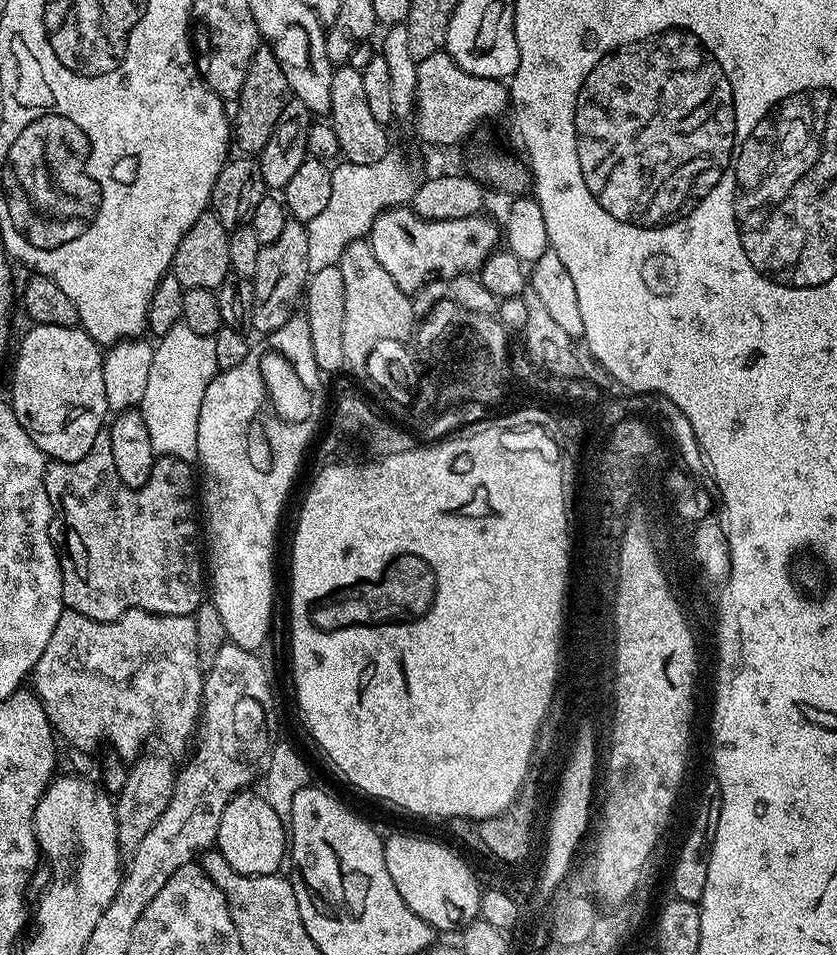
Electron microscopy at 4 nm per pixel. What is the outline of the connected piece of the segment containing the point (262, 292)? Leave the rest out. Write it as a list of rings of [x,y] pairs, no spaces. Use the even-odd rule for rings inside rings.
[[[290,218],[286,226],[269,244],[258,250],[258,266],[250,277],[254,286],[254,310],[252,311],[253,333],[267,334],[278,330],[293,315],[296,299],[305,295],[310,279],[307,264],[309,257],[308,225],[303,220]]]

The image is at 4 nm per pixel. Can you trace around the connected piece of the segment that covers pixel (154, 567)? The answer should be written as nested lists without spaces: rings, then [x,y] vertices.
[[[107,430],[94,438],[94,446],[90,446],[82,458],[74,462],[45,463],[44,485],[52,507],[52,523],[59,526],[64,520],[60,536],[58,532],[58,555],[65,609],[107,624],[131,608],[156,612],[160,616],[195,613],[206,596],[206,564],[202,559],[202,528],[198,523],[198,480],[196,484],[192,467],[187,460],[162,456],[157,459],[146,486],[126,486],[118,478],[118,470],[114,470],[114,453],[110,450]]]

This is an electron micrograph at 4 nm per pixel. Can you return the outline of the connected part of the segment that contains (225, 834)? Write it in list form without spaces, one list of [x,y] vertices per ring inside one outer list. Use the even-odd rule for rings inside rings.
[[[245,790],[226,806],[216,844],[234,870],[247,876],[275,876],[281,871],[280,863],[286,860],[286,824],[274,814],[263,795]]]

